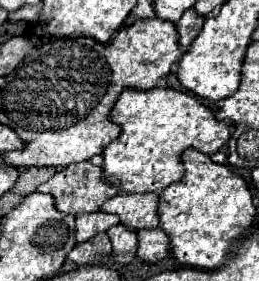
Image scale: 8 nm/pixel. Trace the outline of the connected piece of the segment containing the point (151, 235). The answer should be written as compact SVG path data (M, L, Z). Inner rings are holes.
M160 227L138 231L138 257L146 263L162 261L170 251L170 237Z

